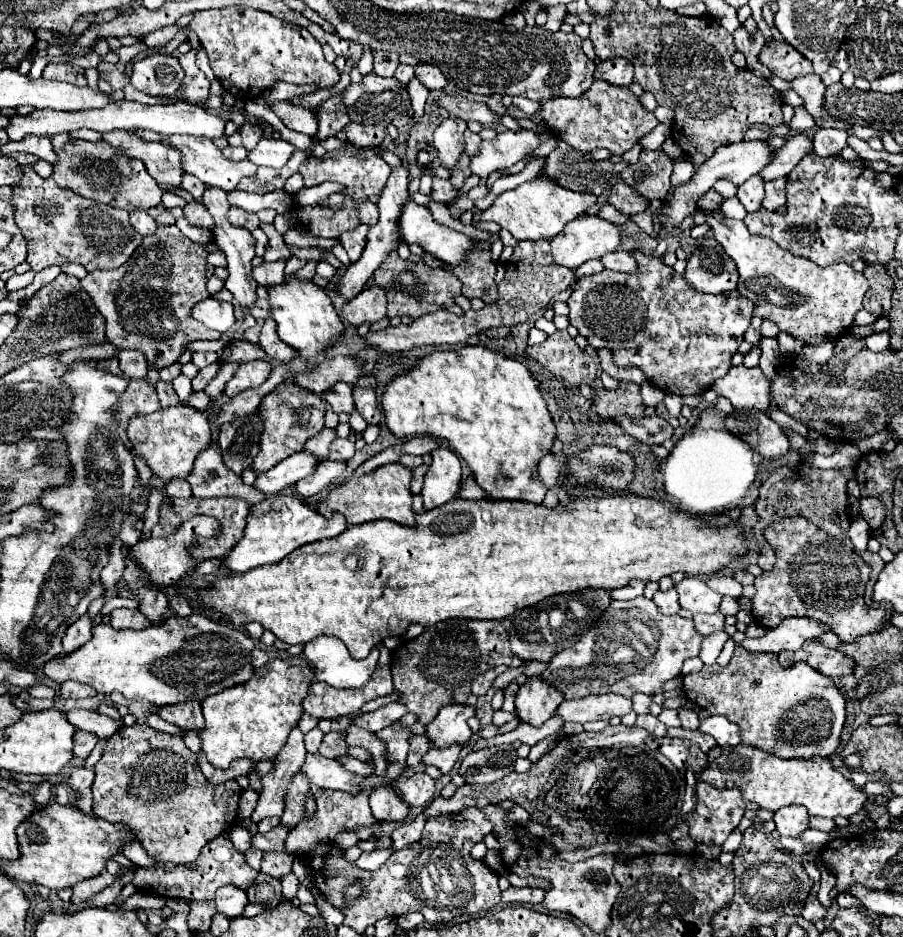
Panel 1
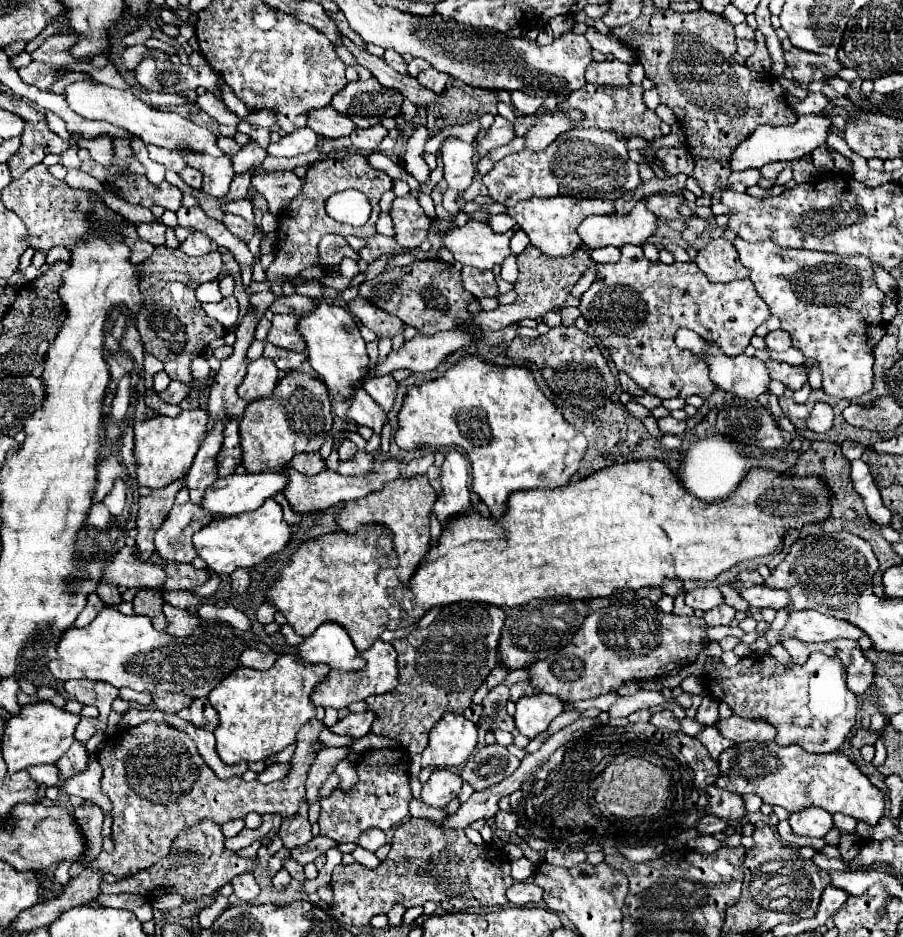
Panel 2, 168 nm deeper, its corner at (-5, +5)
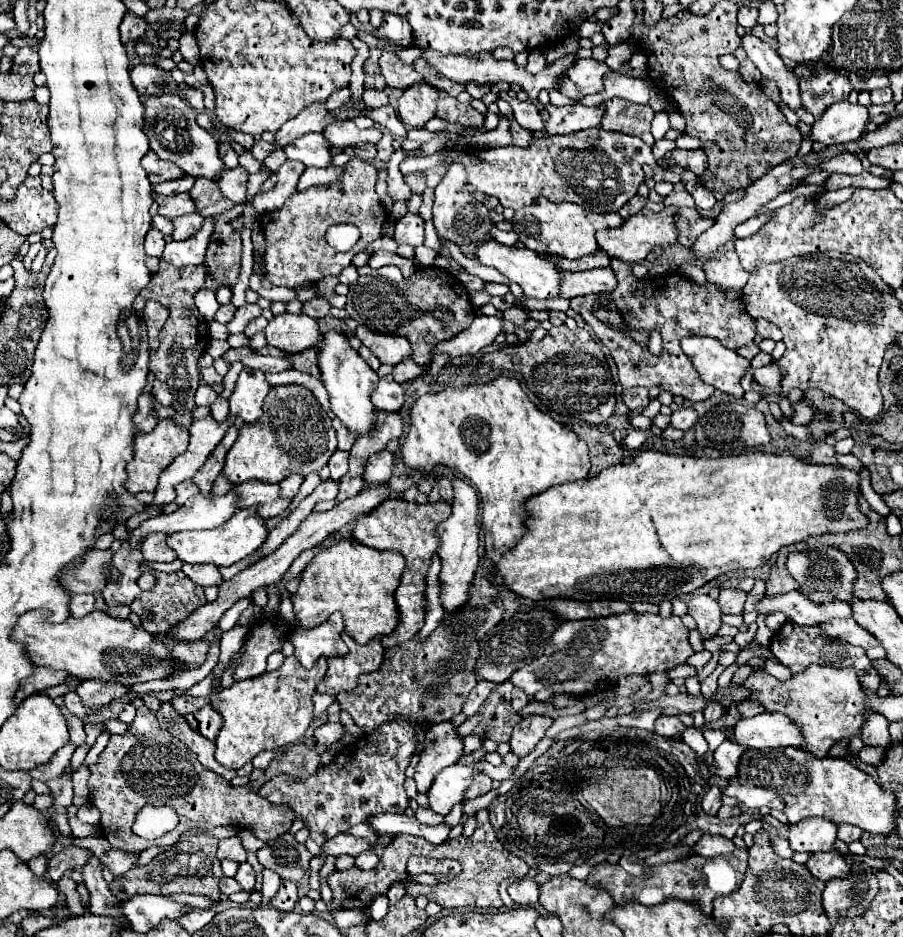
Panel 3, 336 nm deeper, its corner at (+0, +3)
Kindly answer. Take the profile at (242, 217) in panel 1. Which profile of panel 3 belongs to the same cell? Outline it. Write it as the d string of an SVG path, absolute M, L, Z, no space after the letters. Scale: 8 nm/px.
M243 203L243 205L235 205L233 209L229 209L227 213L215 215L215 229L211 235L211 243L205 251L205 261L203 265L207 267L207 273L213 277L213 287L233 287L237 283L239 271L241 271L241 229L243 227L251 227L257 221L257 211L253 209L253 205Z

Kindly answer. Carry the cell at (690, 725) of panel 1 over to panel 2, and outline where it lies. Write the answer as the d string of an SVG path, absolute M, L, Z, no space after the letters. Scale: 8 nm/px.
M704 697L698 711L696 711L696 721L702 725L714 725L718 721L718 701L712 697Z

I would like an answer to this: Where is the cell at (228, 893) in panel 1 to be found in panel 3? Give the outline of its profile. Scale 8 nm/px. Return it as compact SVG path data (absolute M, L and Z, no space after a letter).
M243 861L241 865L239 865L239 871L237 871L237 875L235 875L235 879L237 879L237 883L245 889L245 891L251 891L253 887L255 887L255 877L257 877L257 873L255 873L255 869L251 867L251 863L249 861Z

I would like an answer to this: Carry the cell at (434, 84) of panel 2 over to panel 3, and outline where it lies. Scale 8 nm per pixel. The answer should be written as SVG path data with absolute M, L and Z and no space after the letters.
M415 83L403 91L397 113L407 127L423 127L435 115L437 89L429 83Z

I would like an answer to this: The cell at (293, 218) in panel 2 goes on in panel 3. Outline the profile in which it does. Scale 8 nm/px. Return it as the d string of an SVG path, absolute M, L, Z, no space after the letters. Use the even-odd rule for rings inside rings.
M349 159L345 165L345 173L341 177L341 181L333 183L333 185L317 185L311 187L307 191L295 191L281 209L275 209L271 213L263 213L261 215L261 229L267 241L267 249L263 255L263 265L265 265L265 277L273 283L273 285L283 285L283 287L297 287L303 283L317 283L327 275L339 275L347 265L351 265L351 259L359 253L365 251L367 245L375 239L379 239L383 235L383 223L387 221L387 211L381 205L377 193L375 193L375 181L377 181L377 169L361 159ZM337 223L353 223L355 227L359 227L361 231L361 239L359 243L347 251L335 251L327 241L325 241L325 233L327 227L337 225Z

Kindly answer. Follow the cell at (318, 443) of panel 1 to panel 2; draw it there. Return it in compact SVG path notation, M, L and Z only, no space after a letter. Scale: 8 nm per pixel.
M314 451L314 453L298 453L292 461L292 467L304 475L316 475L320 471L326 469L326 461L322 459L320 451Z

